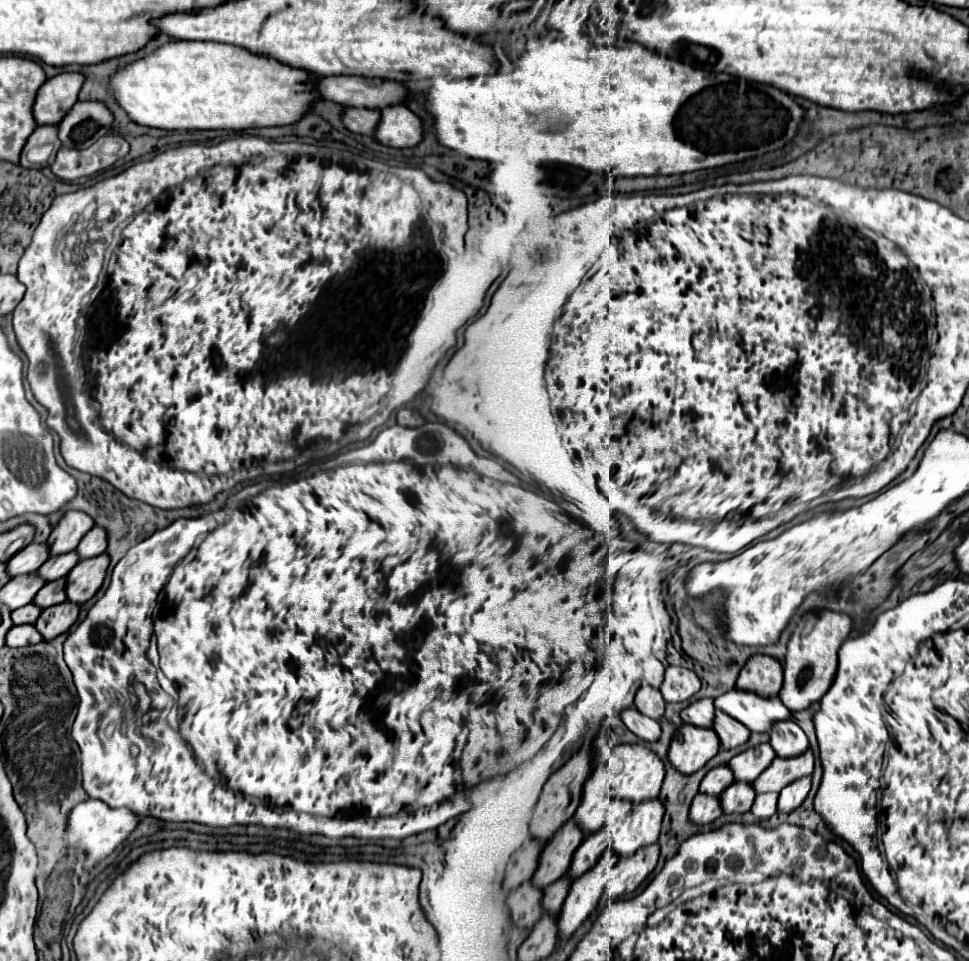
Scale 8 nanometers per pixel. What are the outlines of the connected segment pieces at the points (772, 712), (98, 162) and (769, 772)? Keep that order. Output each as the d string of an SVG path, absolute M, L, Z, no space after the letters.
M737 688L715 698L715 708L743 722L751 732L769 732L773 722L791 718L787 706L779 702L779 696L763 698L755 692L737 690Z
M103 136L93 146L85 150L59 148L51 172L65 182L93 176L101 170L107 170L115 160L123 158L129 152L129 144L121 136Z
M811 748L795 758L779 758L777 756L775 762L771 762L771 766L767 770L763 770L763 774L753 782L755 792L757 794L781 792L793 780L809 776L813 772L813 764L815 764L815 758L813 758Z

